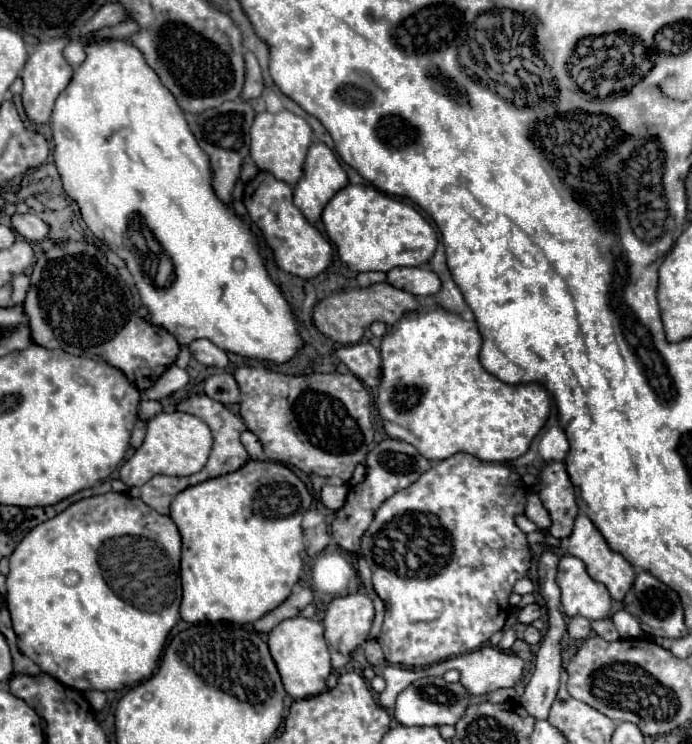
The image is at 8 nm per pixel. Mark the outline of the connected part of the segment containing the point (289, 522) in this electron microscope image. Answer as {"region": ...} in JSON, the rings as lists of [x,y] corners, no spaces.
{"region":[[[247,461],[247,465],[243,465],[243,469],[237,469],[235,473],[223,475],[223,477],[215,477],[215,479],[207,479],[199,485],[193,485],[191,489],[185,489],[183,493],[179,493],[173,503],[171,503],[171,519],[175,521],[181,539],[183,539],[183,551],[181,551],[181,587],[183,587],[183,601],[181,601],[181,619],[187,623],[199,623],[199,621],[231,621],[231,623],[255,623],[259,617],[263,617],[263,613],[275,609],[275,605],[281,605],[293,585],[299,579],[301,567],[303,567],[303,557],[305,553],[305,543],[303,543],[303,531],[301,531],[301,519],[303,513],[309,509],[311,505],[311,495],[305,487],[305,483],[285,465],[281,463],[273,463],[273,461]]]}

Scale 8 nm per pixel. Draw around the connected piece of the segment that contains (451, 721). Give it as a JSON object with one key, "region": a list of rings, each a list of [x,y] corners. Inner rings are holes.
{"region":[[[423,677],[413,681],[399,697],[395,705],[395,719],[401,725],[455,725],[467,711],[469,691],[461,683],[447,683],[443,677]]]}

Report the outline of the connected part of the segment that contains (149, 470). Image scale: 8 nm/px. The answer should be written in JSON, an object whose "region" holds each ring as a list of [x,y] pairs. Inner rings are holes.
{"region":[[[157,413],[147,421],[147,435],[143,445],[123,463],[119,469],[119,479],[127,485],[145,485],[155,475],[193,475],[203,469],[211,449],[211,431],[195,415],[189,413]]]}

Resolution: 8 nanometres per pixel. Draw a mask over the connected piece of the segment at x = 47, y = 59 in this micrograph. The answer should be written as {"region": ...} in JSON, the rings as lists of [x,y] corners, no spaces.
{"region":[[[55,37],[49,41],[39,41],[33,47],[33,53],[29,55],[29,59],[21,71],[21,79],[25,83],[23,107],[25,107],[25,113],[29,115],[29,119],[33,119],[35,123],[47,123],[49,121],[57,95],[67,87],[67,83],[73,75],[73,67],[63,57],[63,49],[67,47],[67,43],[69,43],[67,37]]]}

